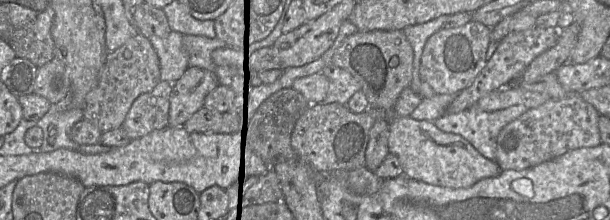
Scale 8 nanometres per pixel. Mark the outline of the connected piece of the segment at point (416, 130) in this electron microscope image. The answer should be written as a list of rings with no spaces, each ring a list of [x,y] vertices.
[[[393,116],[389,120],[388,150],[398,157],[405,175],[436,186],[469,188],[483,178],[498,176],[502,171],[496,161],[484,157],[462,136],[441,131],[432,121],[416,120],[410,116]]]

